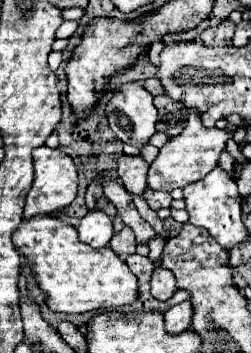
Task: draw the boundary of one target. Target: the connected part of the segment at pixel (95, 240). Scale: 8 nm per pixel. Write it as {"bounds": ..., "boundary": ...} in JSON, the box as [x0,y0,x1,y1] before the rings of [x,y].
{"bounds":[79,211,113,249],"boundary":[[[89,211],[79,227],[79,241],[91,245],[93,249],[99,249],[99,247],[107,247],[111,237],[113,237],[113,223],[111,223],[111,217],[105,215],[103,211]]]}

